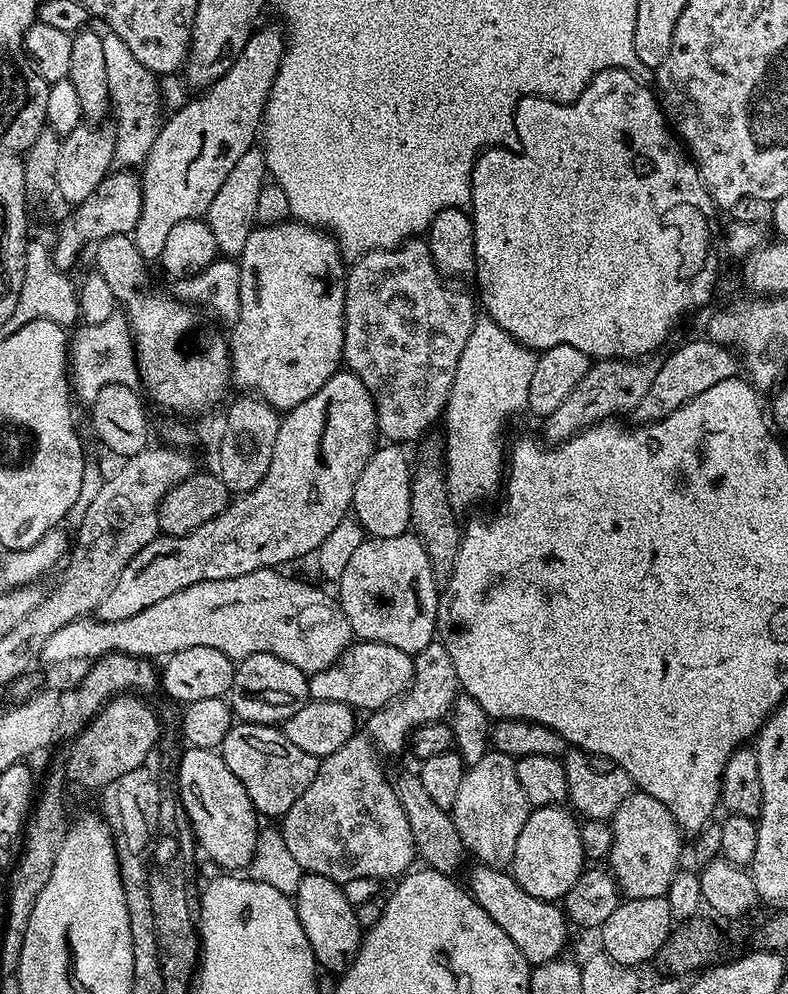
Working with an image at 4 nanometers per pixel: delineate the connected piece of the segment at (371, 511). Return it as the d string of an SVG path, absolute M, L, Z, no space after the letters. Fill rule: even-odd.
M384 444L367 460L354 488L352 512L369 537L392 538L405 535L411 527L410 490L412 489L412 462L401 445Z

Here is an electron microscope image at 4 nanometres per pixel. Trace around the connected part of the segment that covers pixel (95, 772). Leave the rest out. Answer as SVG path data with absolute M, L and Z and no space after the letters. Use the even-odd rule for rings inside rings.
M120 694L105 704L79 735L71 741L68 765L63 771L69 785L103 790L124 774L144 764L144 759L157 747L162 727L153 705L136 694ZM142 699L142 700L139 700Z

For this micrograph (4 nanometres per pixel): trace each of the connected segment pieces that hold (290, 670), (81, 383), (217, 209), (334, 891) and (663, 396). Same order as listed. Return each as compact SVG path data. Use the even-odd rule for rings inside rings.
M254 654L236 664L236 673L230 693L232 715L245 724L283 725L302 706L309 702L308 676L298 666L274 658L274 654Z
M121 311L106 318L105 322L81 325L70 342L70 384L75 399L90 406L105 386L124 385L136 388L140 384L140 369L136 365L136 349L132 328Z
M248 146L241 151L238 162L230 170L226 182L218 189L214 202L210 202L206 213L206 221L214 234L217 253L224 258L239 257L240 251L246 246L246 238L256 227L258 218L258 194L269 179L264 149L260 146Z
M301 875L300 885L296 888L294 903L298 922L302 922L302 930L306 934L306 942L310 942L312 953L317 965L328 972L340 974L352 963L358 954L362 929L353 901L348 901L348 896L343 887L335 884L325 876Z
M688 340L680 344L664 361L659 361L654 382L650 382L650 391L642 397L642 402L630 414L637 425L653 424L655 420L666 418L694 398L702 394L702 390L710 390L710 386L718 386L718 382L737 379L738 356L731 348L715 344L712 340Z

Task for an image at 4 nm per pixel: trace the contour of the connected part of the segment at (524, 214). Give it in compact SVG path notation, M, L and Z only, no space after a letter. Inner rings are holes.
M607 68L599 72L584 93L571 104L559 104L545 96L524 96L516 107L516 133L520 139L518 150L505 155L508 157L501 162L500 184L488 184L487 155L476 157L472 171L470 215L476 251L474 281L480 287L478 300L483 311L484 308L488 311L495 327L506 330L506 334L530 349L543 350L569 344L574 346L574 350L582 350L582 354L596 360L648 358L655 348L663 346L668 331L679 322L680 316L702 307L716 288L716 268L708 264L712 260L712 232L708 229L708 219L717 215L718 209L702 182L699 167L674 135L657 93L648 87L627 68Z

